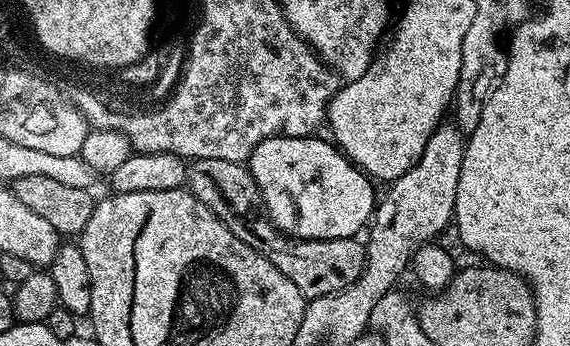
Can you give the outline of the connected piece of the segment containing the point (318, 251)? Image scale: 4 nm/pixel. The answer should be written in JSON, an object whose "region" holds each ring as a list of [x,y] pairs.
{"region":[[[260,213],[256,219],[254,246],[294,285],[298,285],[298,289],[307,300],[326,297],[326,293],[338,293],[346,289],[346,285],[358,281],[358,277],[364,271],[366,247],[359,238],[293,239],[292,236],[279,231],[264,213]]]}

